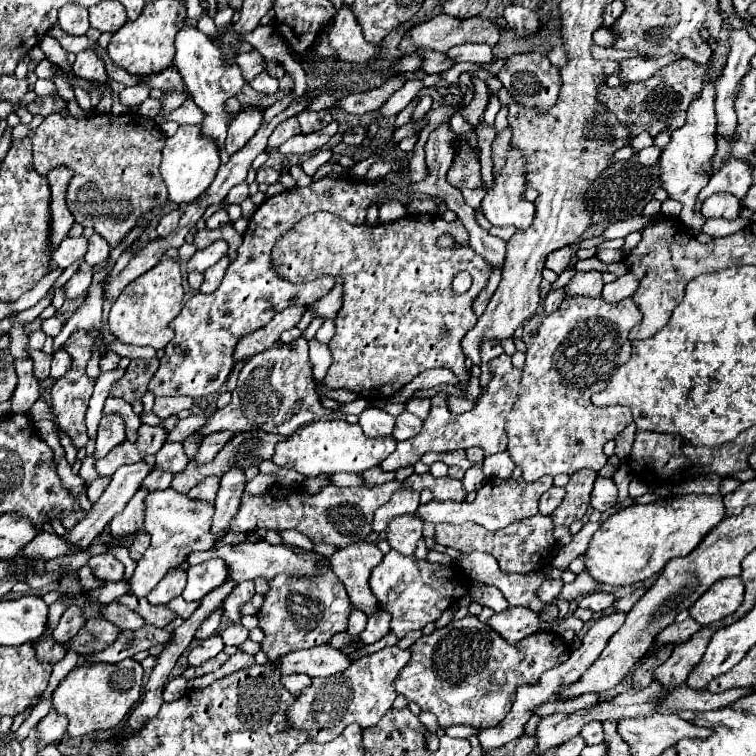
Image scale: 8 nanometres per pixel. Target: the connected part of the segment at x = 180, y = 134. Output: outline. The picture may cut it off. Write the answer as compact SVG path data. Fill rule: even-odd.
M181 125L177 133L167 139L161 161L161 177L167 185L169 199L177 205L195 201L213 183L219 165L221 165L221 157L219 157L217 141L205 137L201 125Z

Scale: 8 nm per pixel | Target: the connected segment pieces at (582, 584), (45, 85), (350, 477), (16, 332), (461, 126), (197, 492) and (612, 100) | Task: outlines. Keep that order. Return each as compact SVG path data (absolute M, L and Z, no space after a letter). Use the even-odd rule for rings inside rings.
M583 571L583 573L577 575L575 583L563 587L563 593L561 593L559 597L567 599L567 601L573 601L575 597L583 597L583 595L587 595L587 593L591 593L591 591L597 591L599 585L601 585L601 583L597 583L597 579L595 579L595 581L591 579L591 573Z
M37 79L37 83L35 83L35 93L37 93L39 97L57 95L57 89L55 89L55 83L53 83L53 81L41 81L41 79Z
M335 473L330 475L331 483L339 487L351 487L367 485L362 478L362 474L355 473Z
M19 325L19 327L13 327L11 331L9 331L9 337L11 337L11 349L9 349L9 353L15 357L15 359L25 359L25 357L29 357L29 353L27 353L27 335L23 333L23 327Z
M455 113L455 115L451 117L449 127L451 127L451 129L457 133L457 135L463 135L463 133L467 133L467 131L471 129L471 125L469 125L467 121L463 121L463 117L461 117L459 113Z
M205 479L205 481L201 481L201 485L193 487L187 493L187 497L189 499L197 499L197 501L213 503L215 501L215 495L217 495L217 489L219 489L219 481L217 479Z
M677 61L659 69L647 81L629 83L625 87L599 87L597 101L617 115L621 125L629 129L631 137L637 137L641 131L647 131L651 137L657 137L663 131L675 131L685 125L687 107L699 95L705 71L707 65L697 65L693 61Z

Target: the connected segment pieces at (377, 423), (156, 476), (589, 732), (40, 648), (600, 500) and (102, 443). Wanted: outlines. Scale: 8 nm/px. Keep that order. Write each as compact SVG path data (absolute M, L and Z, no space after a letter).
M369 407L359 415L359 425L361 429L369 435L369 437L383 437L383 435L393 435L393 427L395 427L397 417L389 415L383 409L377 407Z
M155 468L142 482L141 487L148 491L170 488L172 473Z
M593 721L581 729L581 737L587 741L587 745L595 745L603 741L603 723Z
M53 639L45 641L45 645L37 645L35 643L35 651L37 651L37 661L39 663L49 663L55 665L57 661L61 661L65 657L65 649L61 643L55 643Z
M597 477L595 479L595 487L593 487L593 497L591 497L591 505L597 511L607 511L617 503L617 485L613 483L613 479L607 477Z
M103 415L99 423L99 435L95 443L95 453L93 459L105 457L115 445L119 445L125 439L125 423L119 415Z

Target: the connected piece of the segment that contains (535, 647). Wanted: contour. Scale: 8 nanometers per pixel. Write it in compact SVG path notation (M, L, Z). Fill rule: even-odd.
M465 615L463 619L453 619L449 625L435 629L431 635L423 635L419 641L415 641L411 645L411 661L393 681L393 687L409 703L417 703L421 711L431 711L433 715L437 715L439 725L443 729L451 725L487 729L499 725L507 717L517 687L535 683L541 677L541 673L561 665L563 661L569 659L569 655L571 655L569 643L565 643L557 633L539 631L525 637L517 645L509 645L487 623L481 623L477 615Z

